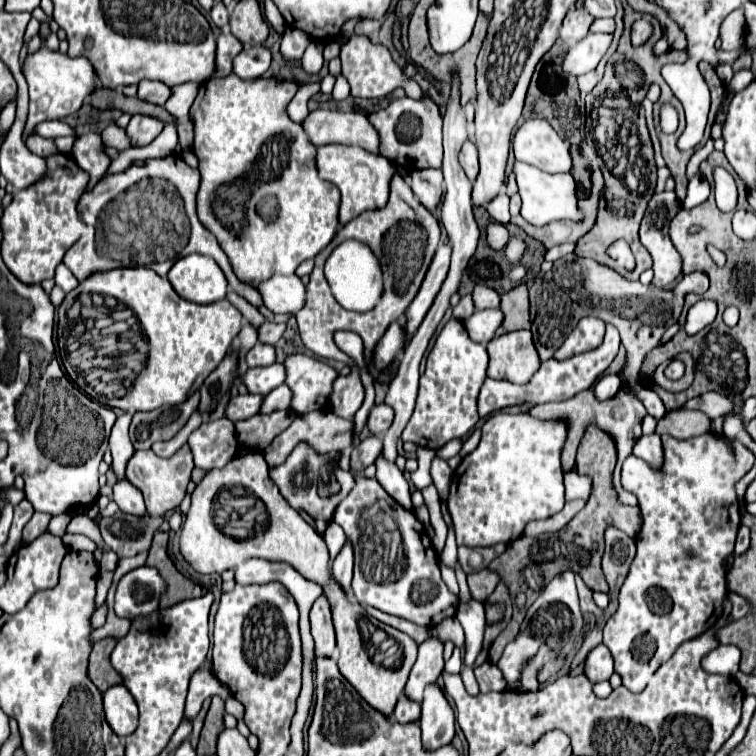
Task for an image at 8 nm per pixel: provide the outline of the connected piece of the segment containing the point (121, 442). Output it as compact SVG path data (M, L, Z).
M123 413L117 417L113 431L109 435L109 449L113 455L113 469L117 473L117 479L123 479L125 475L125 463L129 461L129 457L133 455L133 445L129 441L129 423L131 423L131 415Z

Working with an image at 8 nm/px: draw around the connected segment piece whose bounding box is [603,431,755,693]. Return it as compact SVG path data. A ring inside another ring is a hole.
M713 431L685 441L661 435L661 441L661 469L645 465L635 455L629 455L621 469L621 485L635 493L643 525L637 555L619 591L619 609L603 629L603 645L615 659L615 671L633 693L645 689L649 677L681 643L719 621L729 591L725 561L733 553L741 525L735 483L755 463L753 451Z

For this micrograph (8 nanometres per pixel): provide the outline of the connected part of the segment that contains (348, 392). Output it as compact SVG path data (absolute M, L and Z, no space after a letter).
M343 353L343 359L339 359L343 363L347 363L351 367L351 373L343 377L343 381L335 381L333 385L333 395L329 399L331 403L331 411L339 417L351 419L355 415L355 411L363 405L363 397L365 397L365 387L361 387L361 377L359 377L359 367L357 363Z

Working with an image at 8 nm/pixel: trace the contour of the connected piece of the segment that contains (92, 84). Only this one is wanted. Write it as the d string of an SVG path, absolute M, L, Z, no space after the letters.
M41 47L35 55L25 59L25 77L29 83L29 119L26 121L22 139L26 142L33 127L49 119L65 119L83 107L85 97L91 97L99 87L93 65L85 57L67 57L59 51Z

